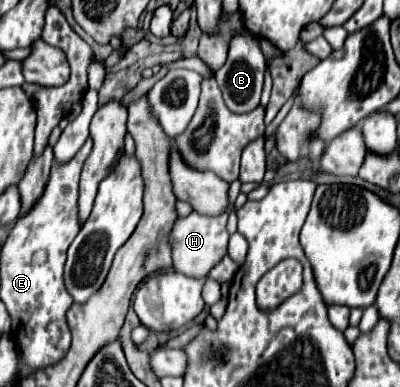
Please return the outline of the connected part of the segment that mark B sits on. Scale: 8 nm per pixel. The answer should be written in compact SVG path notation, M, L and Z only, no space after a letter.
M247 31L239 35L239 39L231 41L227 63L215 73L215 79L221 87L225 105L233 113L249 113L259 105L259 97L263 91L263 79L265 79L265 57L259 47L259 39L249 35Z

